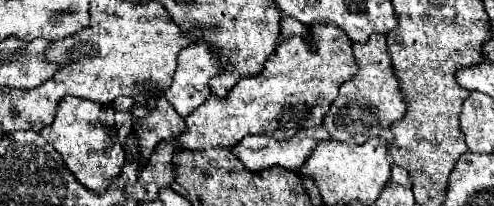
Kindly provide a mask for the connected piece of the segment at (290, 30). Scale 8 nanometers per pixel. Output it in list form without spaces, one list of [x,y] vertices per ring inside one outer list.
[[[283,17],[283,25],[281,25],[281,27],[283,27],[283,29],[281,29],[281,35],[279,35],[279,43],[285,41],[285,39],[289,39],[289,37],[295,37],[295,35],[307,37],[307,31],[309,31],[303,23],[299,23],[299,21],[293,19],[293,17]]]

